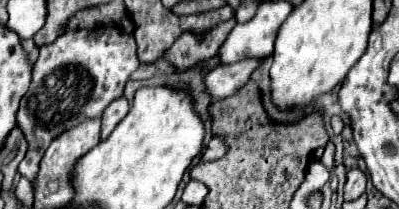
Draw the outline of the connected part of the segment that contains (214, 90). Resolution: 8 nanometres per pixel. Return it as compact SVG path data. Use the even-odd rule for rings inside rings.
M243 59L231 65L219 63L215 69L207 71L205 85L213 99L225 99L237 93L253 75L255 69L259 69L261 63L257 59Z

